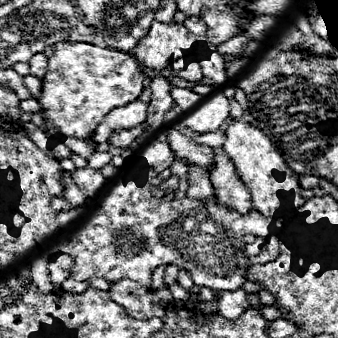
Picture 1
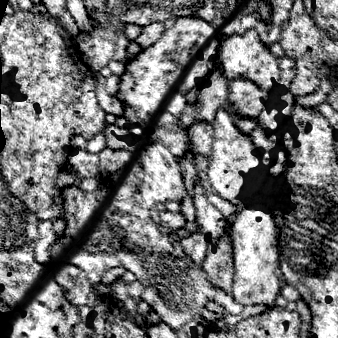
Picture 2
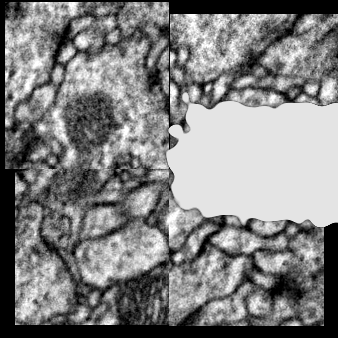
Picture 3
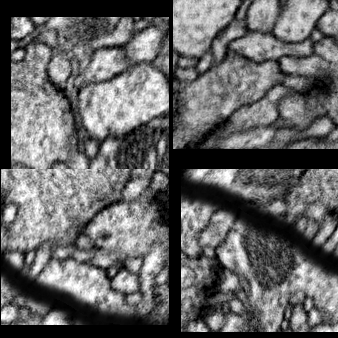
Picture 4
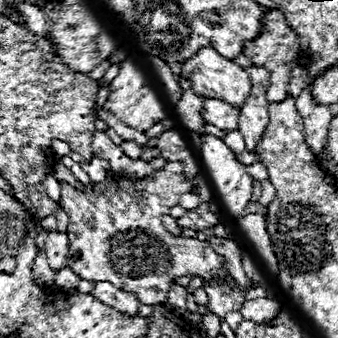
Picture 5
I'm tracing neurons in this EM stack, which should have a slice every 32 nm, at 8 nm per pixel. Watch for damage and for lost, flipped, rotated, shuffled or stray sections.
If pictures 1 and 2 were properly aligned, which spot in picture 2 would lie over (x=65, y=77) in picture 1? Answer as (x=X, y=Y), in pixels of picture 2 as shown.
(x=164, y=52)

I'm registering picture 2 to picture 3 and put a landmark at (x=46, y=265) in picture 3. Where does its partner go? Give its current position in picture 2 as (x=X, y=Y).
(x=249, y=336)

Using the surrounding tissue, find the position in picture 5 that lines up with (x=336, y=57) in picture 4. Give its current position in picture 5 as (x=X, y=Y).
(x=274, y=41)

